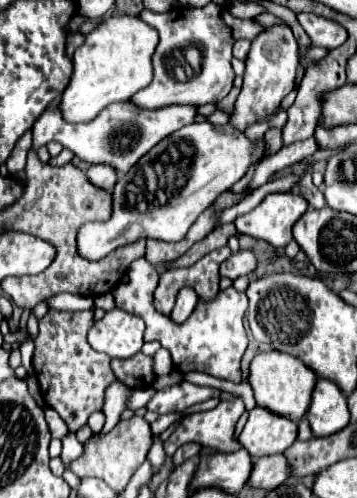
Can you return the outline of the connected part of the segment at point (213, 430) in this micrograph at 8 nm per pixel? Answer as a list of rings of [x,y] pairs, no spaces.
[[[236,398],[230,402],[220,402],[212,410],[186,416],[182,424],[174,430],[174,434],[164,442],[166,454],[172,456],[176,448],[186,442],[198,442],[218,452],[238,452],[242,444],[234,436],[234,432],[242,412],[244,402],[242,398]]]

